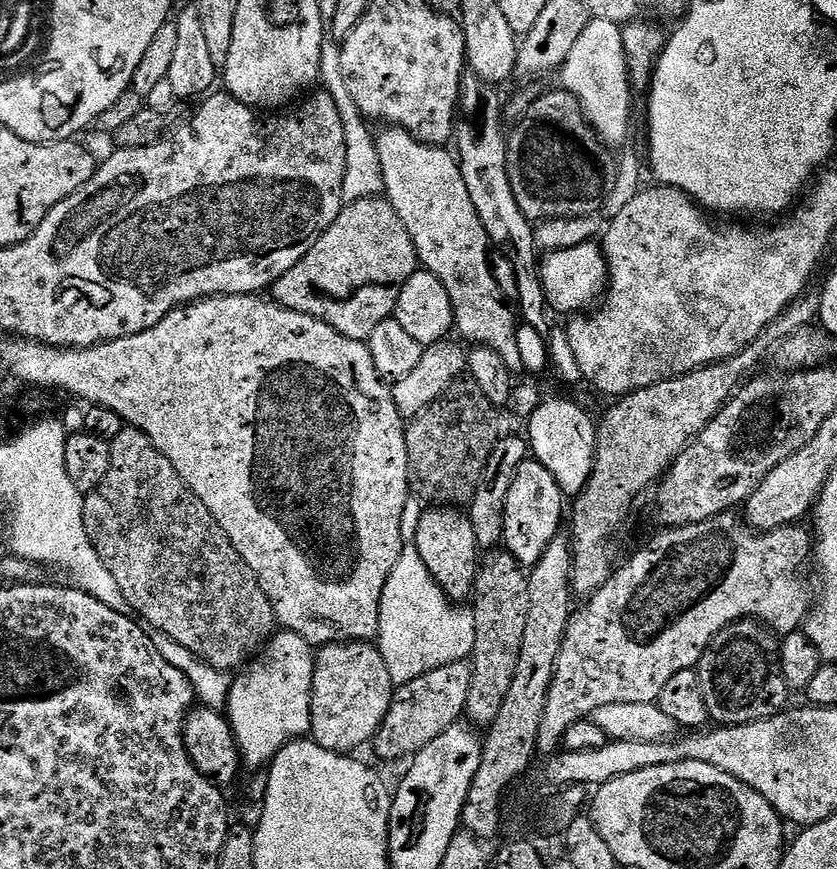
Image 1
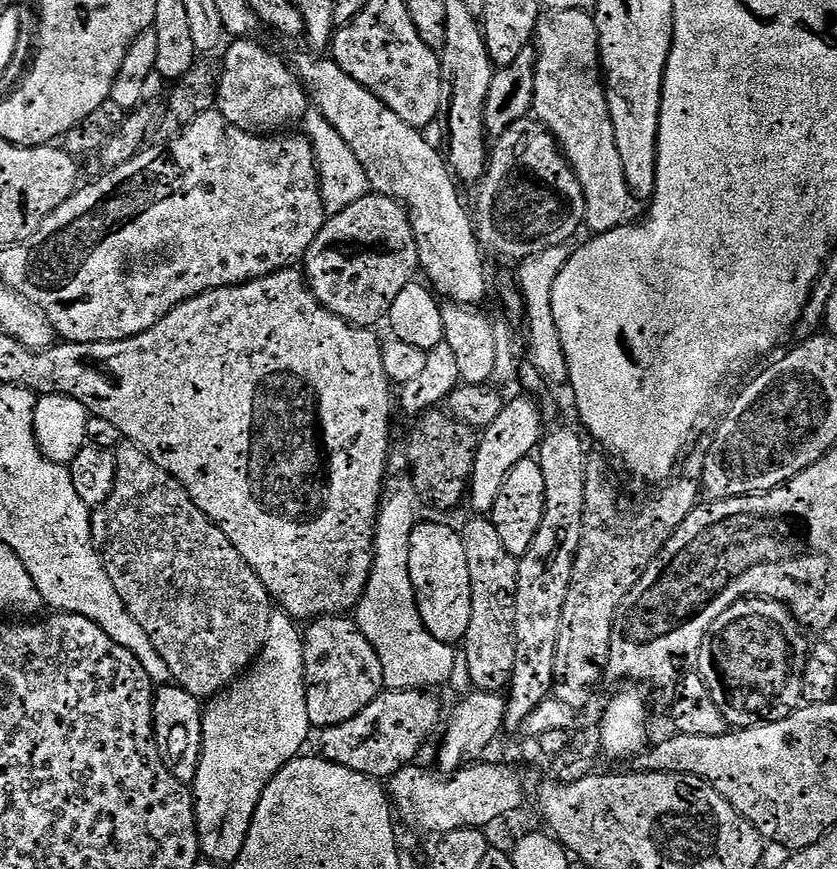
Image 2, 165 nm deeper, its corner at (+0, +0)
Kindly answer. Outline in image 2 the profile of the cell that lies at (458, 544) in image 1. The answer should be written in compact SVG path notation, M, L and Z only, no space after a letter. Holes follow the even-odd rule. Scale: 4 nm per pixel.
M419 521L411 530L410 574L412 587L417 595L420 617L430 634L447 644L461 643L470 628L470 618L473 617L473 587L470 586L470 568L463 535L446 524Z

